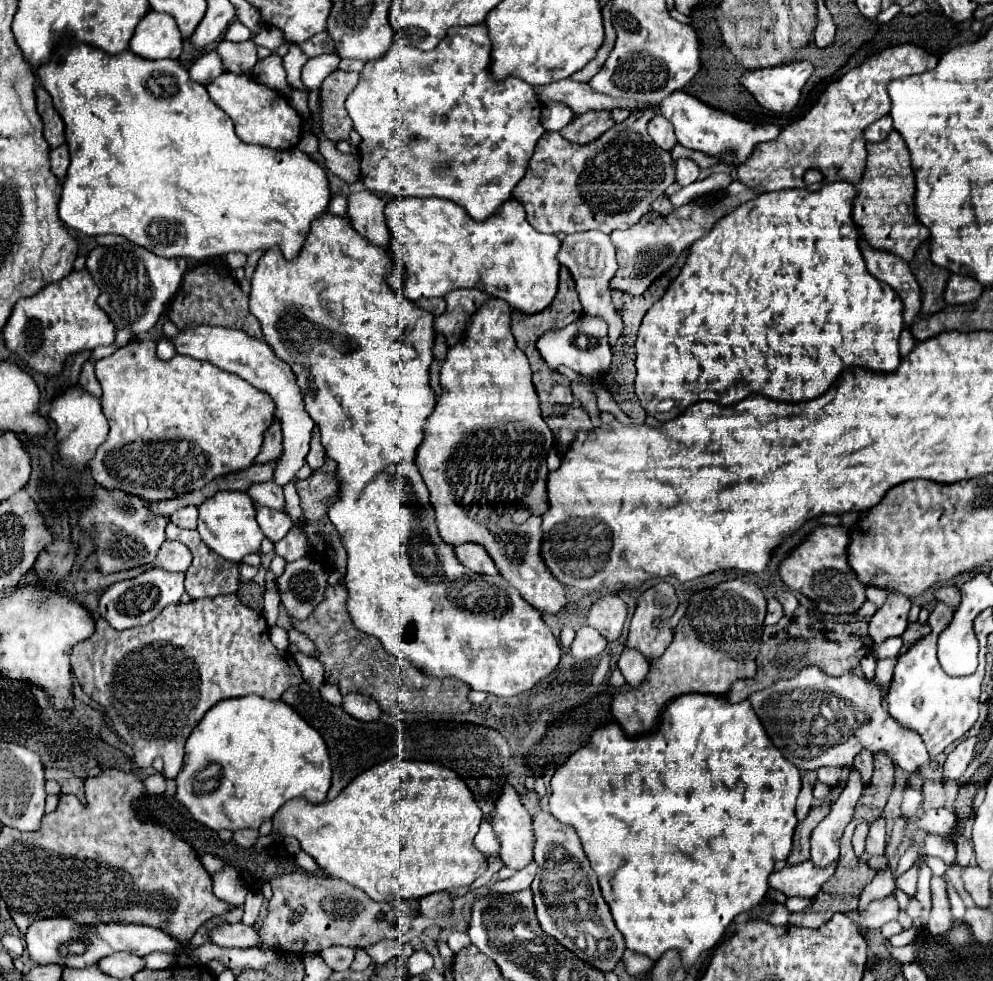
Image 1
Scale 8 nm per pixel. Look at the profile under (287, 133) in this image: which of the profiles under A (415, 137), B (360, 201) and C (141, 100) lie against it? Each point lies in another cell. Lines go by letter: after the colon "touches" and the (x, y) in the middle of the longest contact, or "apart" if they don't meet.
A: apart
B: apart
C: touches (234, 126)

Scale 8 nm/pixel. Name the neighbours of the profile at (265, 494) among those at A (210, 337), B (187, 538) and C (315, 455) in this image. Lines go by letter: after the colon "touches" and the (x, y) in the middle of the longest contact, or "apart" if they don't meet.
A: touches (277, 484)
B: apart
C: apart

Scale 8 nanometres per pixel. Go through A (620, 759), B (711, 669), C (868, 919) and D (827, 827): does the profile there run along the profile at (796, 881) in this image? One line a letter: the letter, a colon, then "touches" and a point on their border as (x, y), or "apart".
A: touches (767, 879)
B: apart
C: apart
D: touches (820, 867)

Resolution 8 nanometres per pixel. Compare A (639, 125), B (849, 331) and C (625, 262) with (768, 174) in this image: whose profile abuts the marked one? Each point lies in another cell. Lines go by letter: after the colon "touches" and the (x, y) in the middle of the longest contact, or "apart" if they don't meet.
A: apart
B: touches (781, 189)
C: touches (743, 184)

